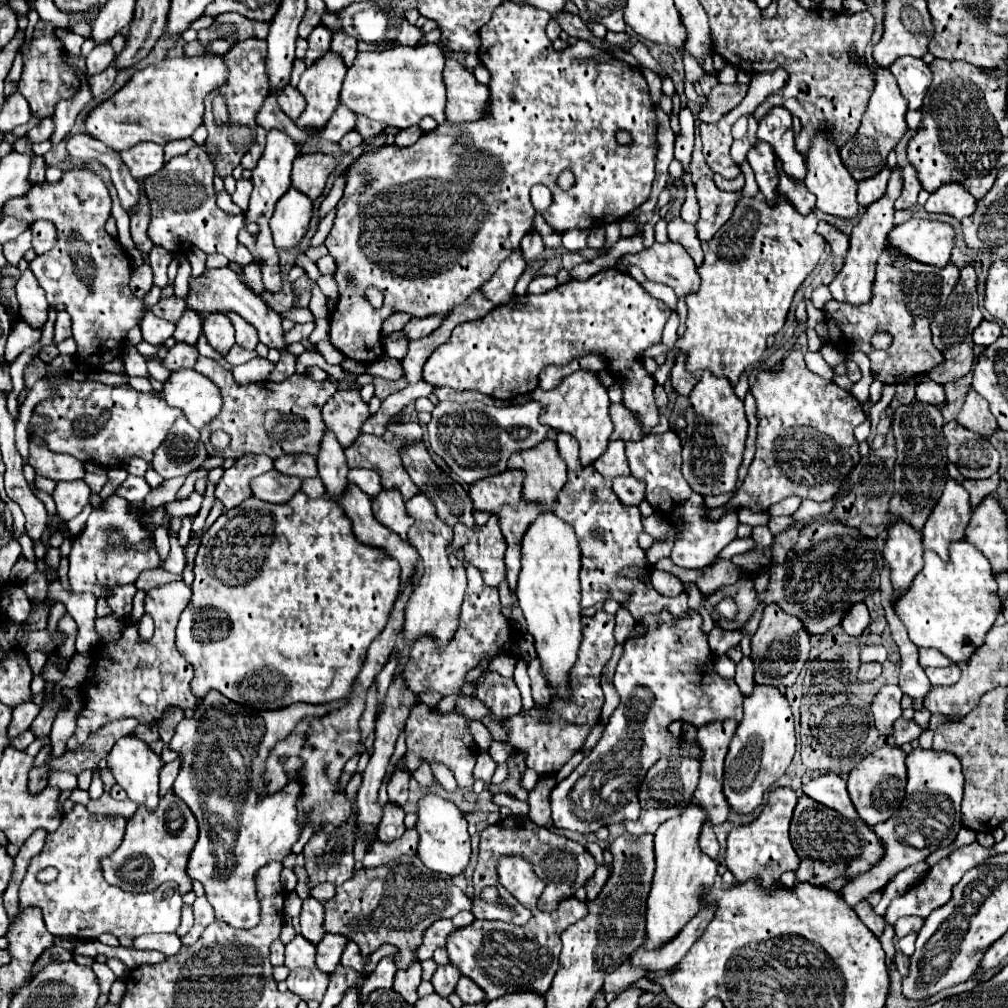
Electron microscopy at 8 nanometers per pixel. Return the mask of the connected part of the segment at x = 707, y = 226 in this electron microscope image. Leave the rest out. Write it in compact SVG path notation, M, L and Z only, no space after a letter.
M700 177L698 181L694 181L694 187L700 205L700 219L696 223L698 239L710 241L714 233L732 217L740 201L740 193L720 191L710 177Z

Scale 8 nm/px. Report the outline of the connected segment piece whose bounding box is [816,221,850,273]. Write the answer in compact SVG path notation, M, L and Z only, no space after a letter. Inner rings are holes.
M820 221L818 223L818 229L816 229L824 239L826 243L832 247L832 265L834 265L834 273L838 273L844 265L844 257L846 257L846 251L848 251L848 237L844 233L840 233L838 229L834 229L832 225Z

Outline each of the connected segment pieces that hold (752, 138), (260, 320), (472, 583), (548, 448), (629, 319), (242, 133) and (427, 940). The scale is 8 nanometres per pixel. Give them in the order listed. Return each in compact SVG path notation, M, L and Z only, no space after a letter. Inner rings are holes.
M750 116L748 118L748 131L746 136L742 139L734 140L730 149L730 155L737 164L740 165L741 162L746 160L748 151L756 144L758 140L757 130L758 122L753 116Z
M224 267L224 269L206 269L206 273L198 279L190 281L190 295L186 299L188 309L194 309L198 313L214 313L214 311L236 311L240 317L244 317L248 323L252 323L258 329L260 341L268 347L274 347L280 351L280 361L276 363L276 369L270 373L270 381L284 381L284 377L290 377L294 373L294 363L296 355L288 353L288 343L284 339L284 329L280 323L280 315L272 311L260 297L256 297L242 281L240 277Z
M472 565L466 567L468 573L468 587L466 587L466 597L462 603L462 613L460 613L460 627L454 635L454 639L444 647L436 649L436 641L430 637L422 637L418 643L414 643L410 651L410 661L404 667L404 681L406 687L420 695L424 691L438 691L444 697L454 695L460 691L464 685L464 675L480 665L480 659L488 653L490 659L494 659L500 653L510 653L516 655L518 647L512 643L512 625L510 621L500 613L500 601L498 601L498 589L490 589L484 585L480 571Z
M544 439L534 449L514 453L508 461L508 469L520 469L524 473L524 501L540 505L542 511L552 511L556 495L566 481L566 463L554 441Z
M616 267L604 269L586 281L572 279L540 295L512 297L512 301L494 307L494 311L490 311L486 317L458 325L452 331L452 337L428 357L424 365L424 381L432 383L434 387L452 387L458 391L476 390L494 399L510 401L516 395L532 393L538 387L538 375L544 367L566 365L588 353L596 353L606 359L612 377L622 381L622 405L636 415L642 425L642 435L650 435L652 427L658 425L658 405L654 403L656 381L642 365L642 351L654 343L660 343L668 317L670 307L650 297L636 279Z
M240 41L224 55L224 61L230 71L228 83L218 89L218 93L224 95L228 107L228 121L224 123L224 127L218 127L216 121L210 119L214 117L212 101L216 95L210 93L206 97L206 113L204 113L204 125L208 129L206 151L208 153L218 151L218 159L214 159L214 165L216 165L216 175L222 179L226 175L232 175L234 167L240 165L242 155L250 149L256 137L256 113L260 111L264 99L268 97L268 75L264 73L264 49L266 49L266 41Z
M440 919L440 921L432 923L432 925L428 927L428 933L424 933L424 943L422 943L422 947L418 949L420 961L430 959L432 953L434 953L438 947L446 947L446 937L448 937L450 933L454 933L454 931L456 931L456 927L454 927L454 923L448 921L448 919Z

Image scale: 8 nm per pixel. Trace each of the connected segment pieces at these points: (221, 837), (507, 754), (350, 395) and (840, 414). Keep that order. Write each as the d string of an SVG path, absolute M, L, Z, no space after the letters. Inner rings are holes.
M208 693L204 701L198 705L196 715L192 719L182 719L176 727L176 733L170 741L170 749L178 753L178 759L182 763L180 773L172 785L172 791L176 797L180 797L200 825L200 837L196 843L196 849L192 851L192 857L188 861L188 875L194 881L200 881L204 885L204 895L214 907L216 919L228 923L236 929L252 929L260 921L260 903L256 897L256 873L260 867L268 865L270 861L282 861L292 853L292 845L300 837L302 825L296 825L296 797L300 797L300 783L290 781L284 787L284 793L274 795L258 795L258 791L264 787L264 761L268 753L272 751L272 745L276 741L282 741L292 733L296 723L304 717L322 717L322 713L328 713L336 707L342 707L346 701L336 701L332 705L290 705L288 709L278 711L256 711L256 709L244 709L242 705L236 705L234 701L228 701L222 693ZM210 799L224 799L224 815L214 813L218 809L214 803L210 807ZM234 811L240 815L240 823L230 823L234 817Z
M494 741L488 753L492 755L492 759L494 759L496 763L508 763L510 757L516 753L516 749L514 749L512 745L508 745L508 743L496 743L496 741Z
M352 389L346 393L336 391L334 397L322 409L324 423L336 435L338 443L346 449L362 433L362 425L370 417L368 405L360 399L360 391Z
M802 353L800 357L802 359L796 361L798 365L786 365L782 361L784 369L780 373L758 373L756 385L750 389L758 405L756 457L730 503L708 509L710 519L718 519L728 509L740 507L768 511L770 505L790 495L812 501L832 499L844 477L860 463L858 443L852 435L866 419L860 403L836 383L808 371Z

